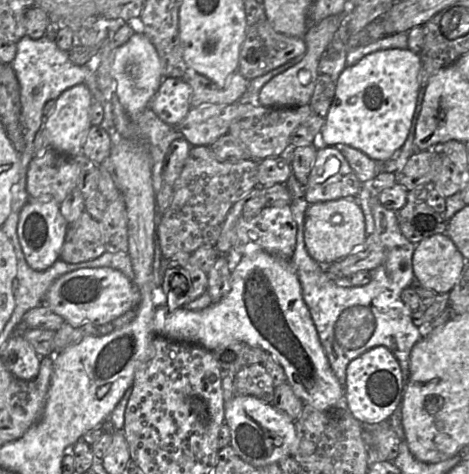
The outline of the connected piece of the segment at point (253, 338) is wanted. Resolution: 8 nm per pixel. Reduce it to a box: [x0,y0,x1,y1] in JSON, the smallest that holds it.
[153,251,344,411]

